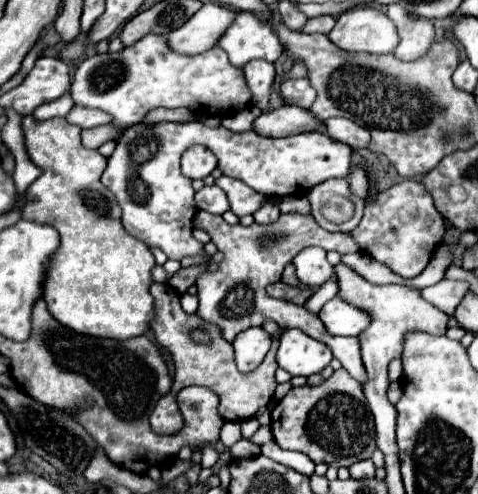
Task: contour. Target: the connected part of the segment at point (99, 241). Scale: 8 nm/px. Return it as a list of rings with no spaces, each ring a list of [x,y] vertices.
[[[33,115],[23,117],[25,145],[29,159],[43,171],[29,189],[27,189],[27,205],[23,207],[23,219],[45,221],[53,225],[61,235],[61,245],[51,257],[51,265],[47,269],[47,281],[43,289],[43,299],[47,301],[49,313],[67,329],[75,329],[89,337],[103,337],[125,341],[137,335],[145,335],[151,325],[151,317],[155,315],[153,297],[149,287],[153,283],[151,269],[155,267],[155,259],[149,247],[131,237],[121,225],[121,209],[115,201],[115,195],[101,183],[101,173],[105,171],[107,159],[99,155],[95,149],[85,149],[81,145],[81,127],[67,123],[61,117],[53,117],[47,121],[37,121]]]

